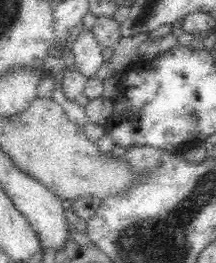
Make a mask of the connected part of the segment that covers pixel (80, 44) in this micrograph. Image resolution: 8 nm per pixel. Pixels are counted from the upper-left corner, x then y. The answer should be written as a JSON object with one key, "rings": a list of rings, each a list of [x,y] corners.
{"rings":[[[85,28],[78,34],[71,46],[75,57],[75,66],[86,78],[94,77],[103,64],[102,46],[94,37],[92,31]]]}

